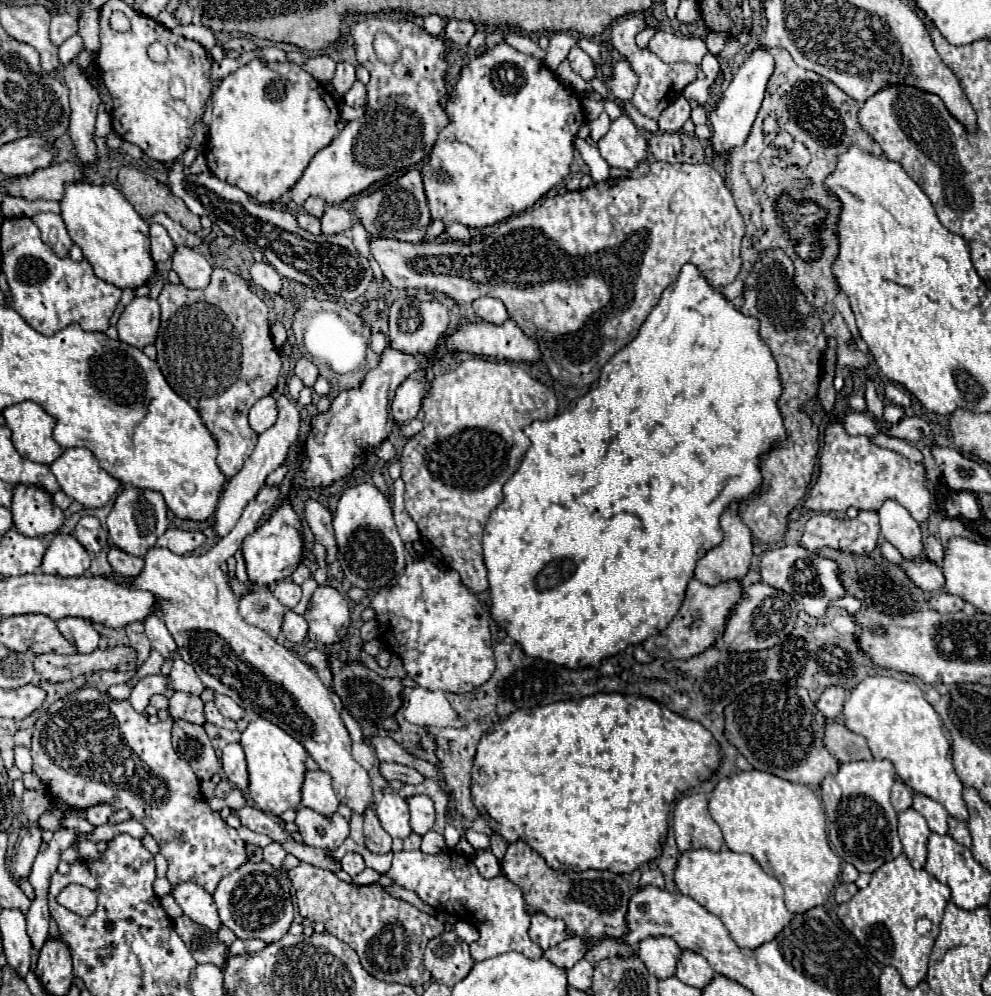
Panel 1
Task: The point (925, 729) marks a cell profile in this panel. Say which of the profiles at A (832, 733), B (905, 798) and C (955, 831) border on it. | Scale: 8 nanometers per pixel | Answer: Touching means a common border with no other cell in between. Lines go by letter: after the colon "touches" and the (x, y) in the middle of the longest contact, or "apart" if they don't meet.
A: touches (858, 734)
B: touches (905, 783)
C: touches (957, 818)

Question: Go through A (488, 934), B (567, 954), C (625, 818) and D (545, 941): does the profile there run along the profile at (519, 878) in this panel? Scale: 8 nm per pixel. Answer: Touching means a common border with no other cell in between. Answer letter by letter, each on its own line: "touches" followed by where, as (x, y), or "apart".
A: touches (519, 888)
B: touches (585, 939)
C: touches (562, 870)
D: touches (557, 918)

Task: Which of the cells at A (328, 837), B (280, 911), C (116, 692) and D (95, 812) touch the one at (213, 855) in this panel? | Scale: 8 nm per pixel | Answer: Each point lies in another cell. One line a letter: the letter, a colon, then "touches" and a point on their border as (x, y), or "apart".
A: apart
B: touches (227, 875)
C: touches (116, 698)
D: touches (101, 803)

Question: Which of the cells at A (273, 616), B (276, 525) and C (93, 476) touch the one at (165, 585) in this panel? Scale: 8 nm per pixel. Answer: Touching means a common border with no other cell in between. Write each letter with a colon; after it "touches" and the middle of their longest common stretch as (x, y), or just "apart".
A: touches (252, 624)
B: touches (247, 535)
C: apart

